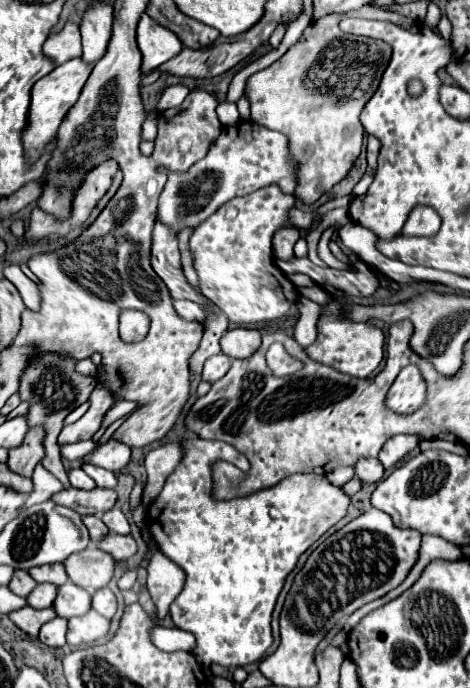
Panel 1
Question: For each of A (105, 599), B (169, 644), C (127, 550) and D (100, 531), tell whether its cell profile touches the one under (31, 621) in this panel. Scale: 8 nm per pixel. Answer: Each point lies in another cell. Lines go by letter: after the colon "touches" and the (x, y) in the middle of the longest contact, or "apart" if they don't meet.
A: apart
B: apart
C: apart
D: apart

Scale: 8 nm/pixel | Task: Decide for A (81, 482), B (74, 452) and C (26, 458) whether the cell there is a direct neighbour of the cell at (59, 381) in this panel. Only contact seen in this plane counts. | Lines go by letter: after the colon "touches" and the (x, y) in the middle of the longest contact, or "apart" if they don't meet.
A: touches (68, 479)
B: touches (61, 453)
C: touches (42, 441)

